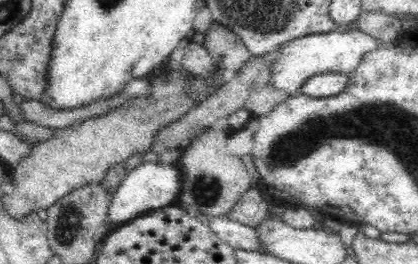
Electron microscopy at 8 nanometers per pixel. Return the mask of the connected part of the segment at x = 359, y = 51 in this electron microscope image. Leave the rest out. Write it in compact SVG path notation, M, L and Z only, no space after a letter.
M360 30L331 31L312 33L287 41L287 45L281 45L281 57L273 61L273 77L269 82L273 83L275 89L285 91L289 95L299 92L309 77L319 73L352 73L363 55L373 48L379 47L379 42L371 35Z

